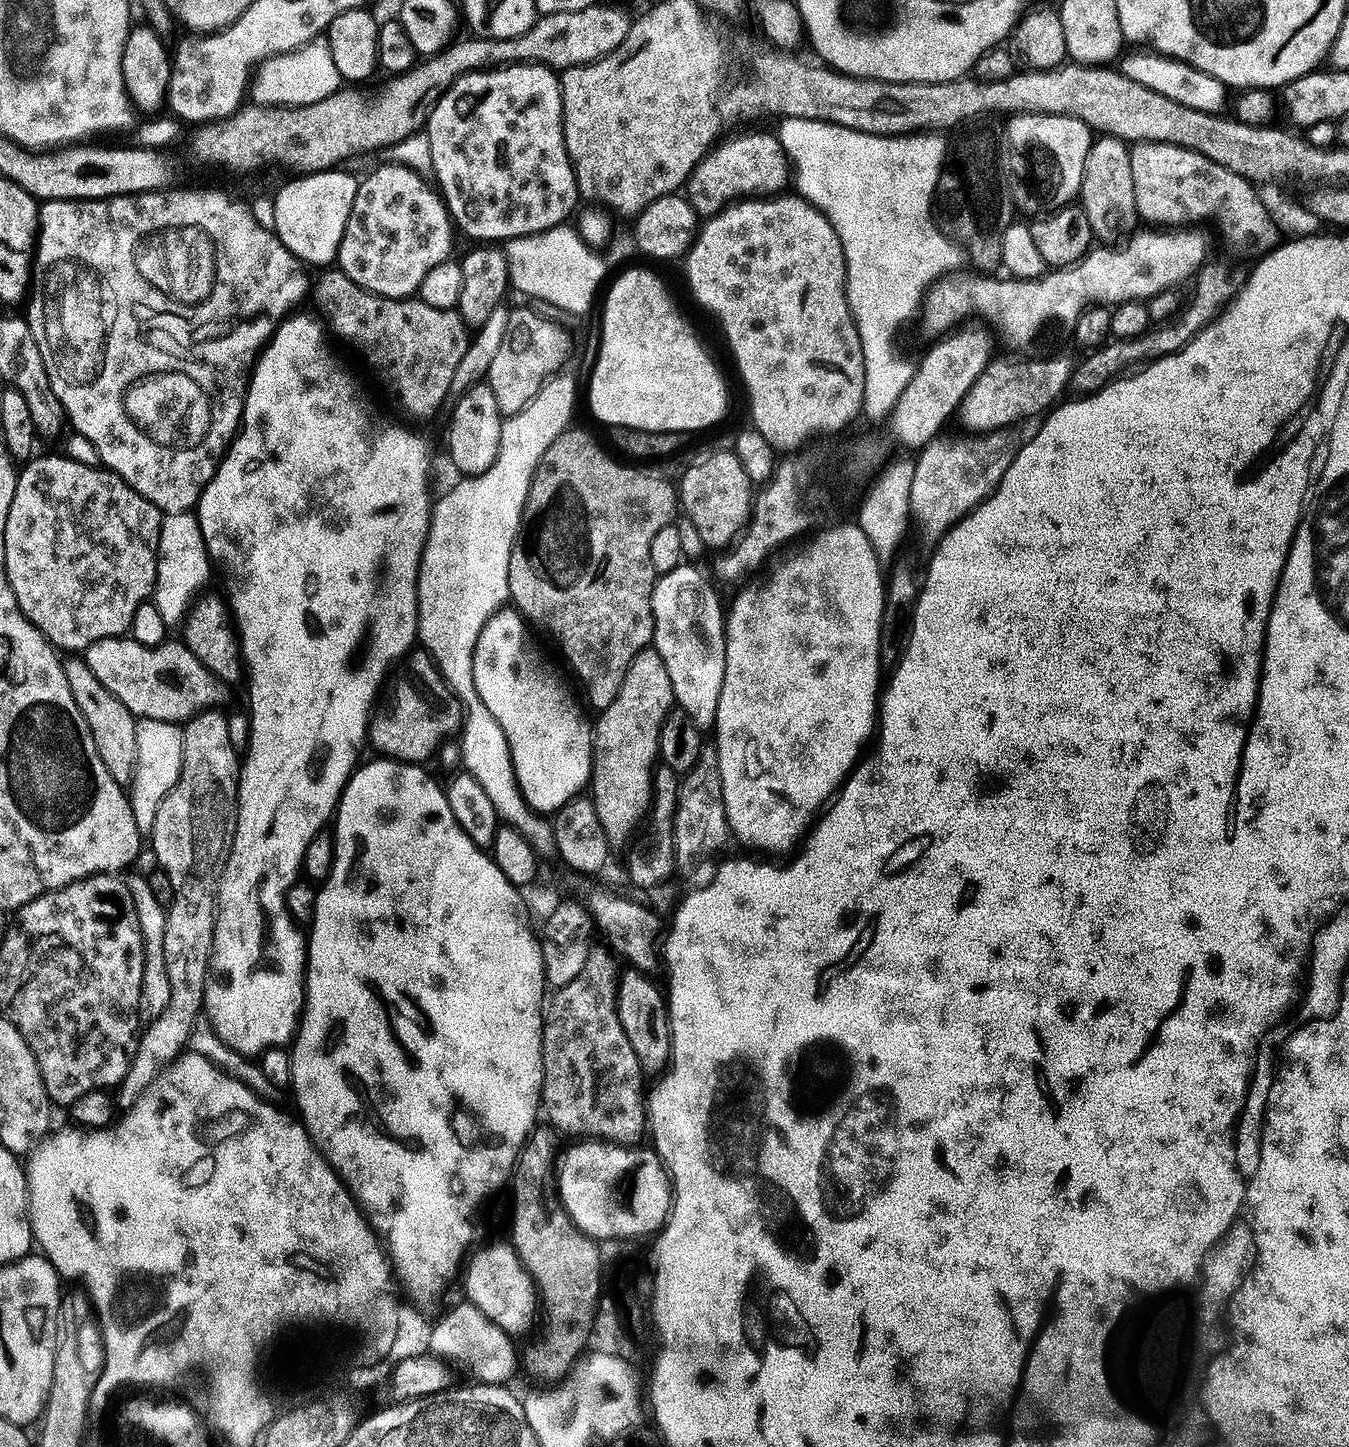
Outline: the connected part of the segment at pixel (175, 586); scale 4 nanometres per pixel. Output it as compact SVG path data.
M184 510L178 514L169 513L163 522L162 534L159 535L158 570L156 571L156 589L153 592L153 603L164 623L170 628L181 625L191 612L198 591L210 578L211 559L202 538L199 517L186 514Z

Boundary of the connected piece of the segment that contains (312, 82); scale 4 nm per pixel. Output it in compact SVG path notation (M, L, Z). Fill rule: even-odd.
M327 39L311 40L297 52L276 56L260 65L250 85L250 100L261 108L306 108L341 91L342 81Z

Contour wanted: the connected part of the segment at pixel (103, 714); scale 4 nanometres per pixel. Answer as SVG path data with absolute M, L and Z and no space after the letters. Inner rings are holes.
M84 658L69 660L72 661L64 664L66 682L70 682L74 702L78 702L78 710L82 710L82 718L86 718L86 726L90 726L98 754L101 755L102 762L105 762L114 780L121 786L129 785L136 770L138 719L114 694L100 684Z

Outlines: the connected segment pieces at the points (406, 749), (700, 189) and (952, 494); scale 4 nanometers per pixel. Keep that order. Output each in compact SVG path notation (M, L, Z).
M413 651L403 661L399 672L400 677L388 701L386 696L373 715L368 740L380 751L377 753L381 757L400 760L404 764L423 765L428 762L424 760L431 756L433 759L445 747L447 736L455 737L461 731L462 709L427 652Z
M756 132L721 141L696 165L686 185L686 198L701 219L716 216L726 207L752 197L781 195L792 178L792 167L777 135Z
M1015 431L989 432L987 434L968 434L965 440L944 440L937 438L919 453L920 460L915 461L916 473L912 487L912 515L914 528L920 531L920 536L929 546L935 546L947 536L949 530L960 521L972 514L975 508L980 507L998 490L1002 478L1006 478L1006 470L1014 466L1018 443L1016 444Z

